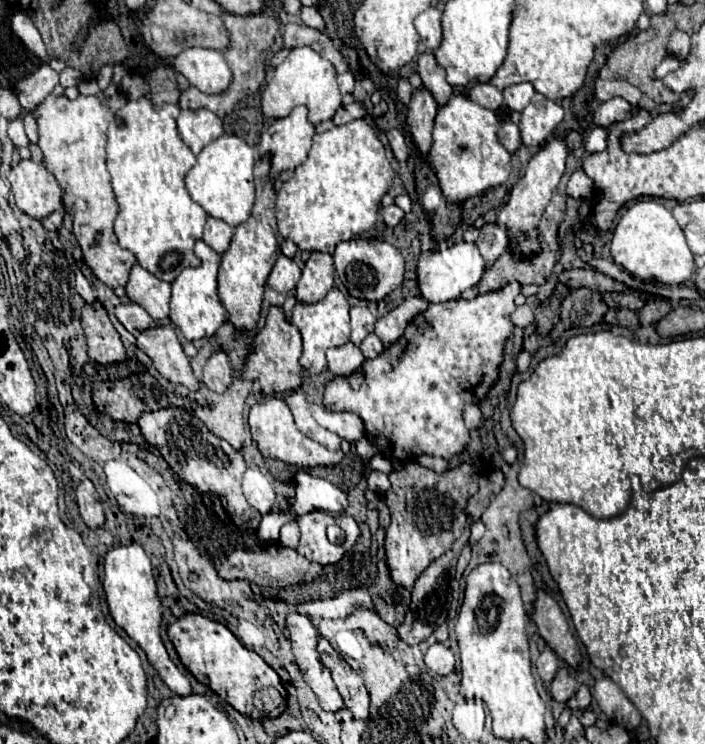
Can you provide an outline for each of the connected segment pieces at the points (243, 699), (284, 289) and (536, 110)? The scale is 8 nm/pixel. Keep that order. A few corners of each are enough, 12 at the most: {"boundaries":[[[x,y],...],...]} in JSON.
{"boundaries":[[[221,622],[169,626],[183,666],[249,718],[253,692],[279,674]],[[279,254],[267,278],[277,292],[287,294],[297,286],[301,268]],[[535,94],[519,130],[529,148],[543,146],[563,120],[563,108]]]}

